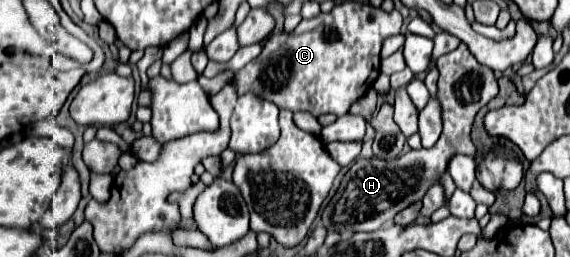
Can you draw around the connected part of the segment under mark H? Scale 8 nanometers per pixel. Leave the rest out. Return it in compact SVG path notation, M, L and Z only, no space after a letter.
M461 44L455 52L449 52L437 60L439 68L439 102L443 108L443 134L433 148L409 150L395 160L379 158L357 158L353 166L343 176L329 208L323 210L321 222L329 232L339 232L341 236L351 236L355 232L373 232L381 224L389 222L403 208L421 200L429 186L439 184L441 174L447 172L449 158L453 154L475 156L475 144L471 140L471 128L475 114L499 92L497 78L493 70L481 66L477 58Z

